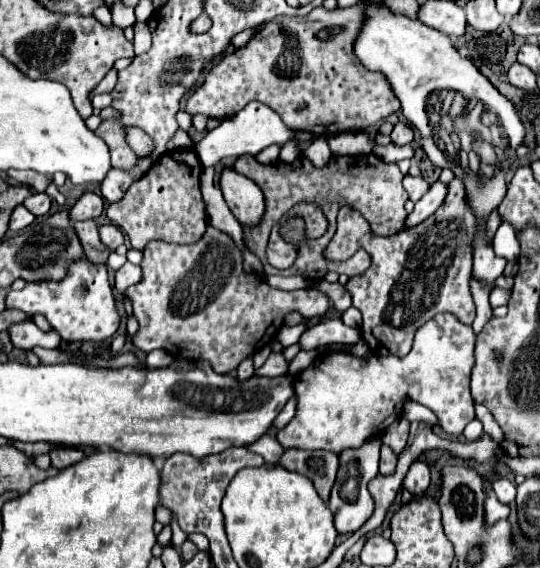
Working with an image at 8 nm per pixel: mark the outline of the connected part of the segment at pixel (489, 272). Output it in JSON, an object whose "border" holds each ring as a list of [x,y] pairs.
{"border":[[[484,228],[480,236],[474,242],[474,270],[472,276],[478,280],[486,280],[490,286],[494,286],[494,280],[504,272],[508,260],[494,254],[494,250],[484,242]]]}

